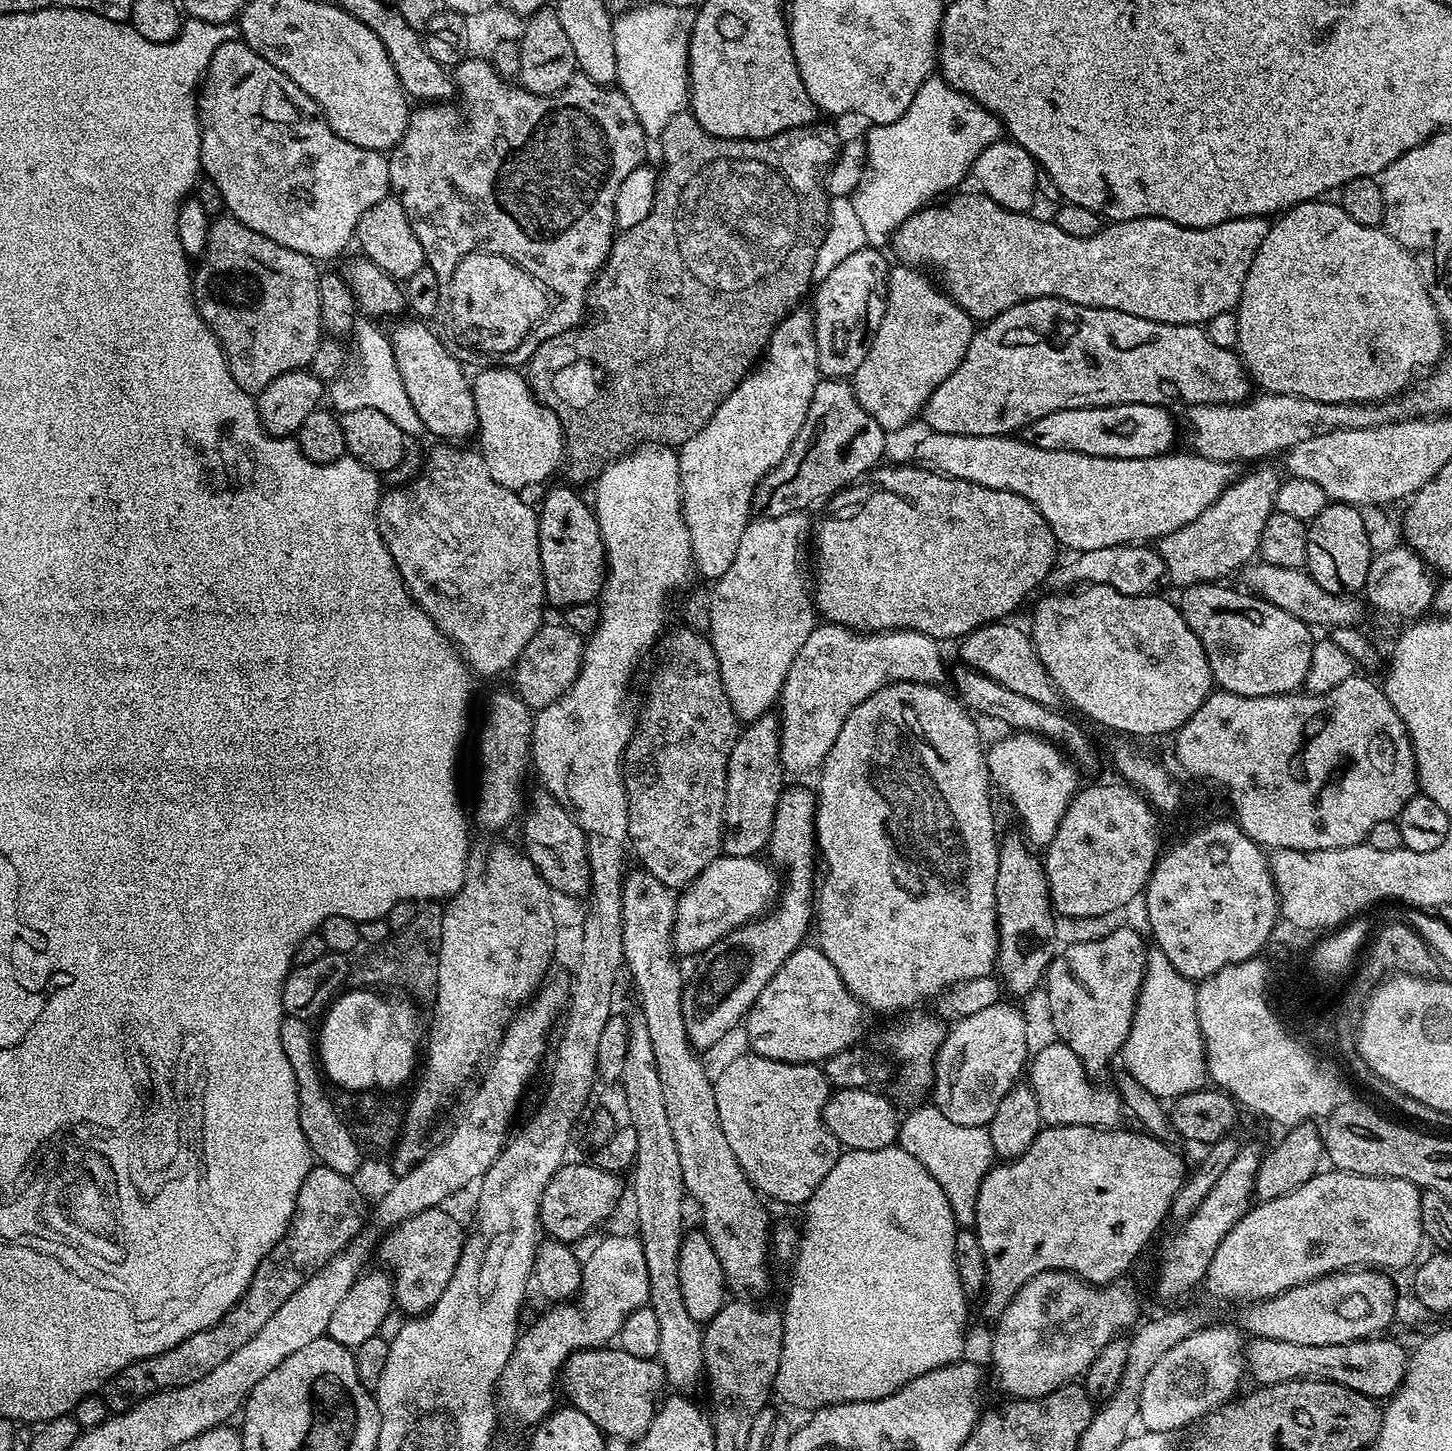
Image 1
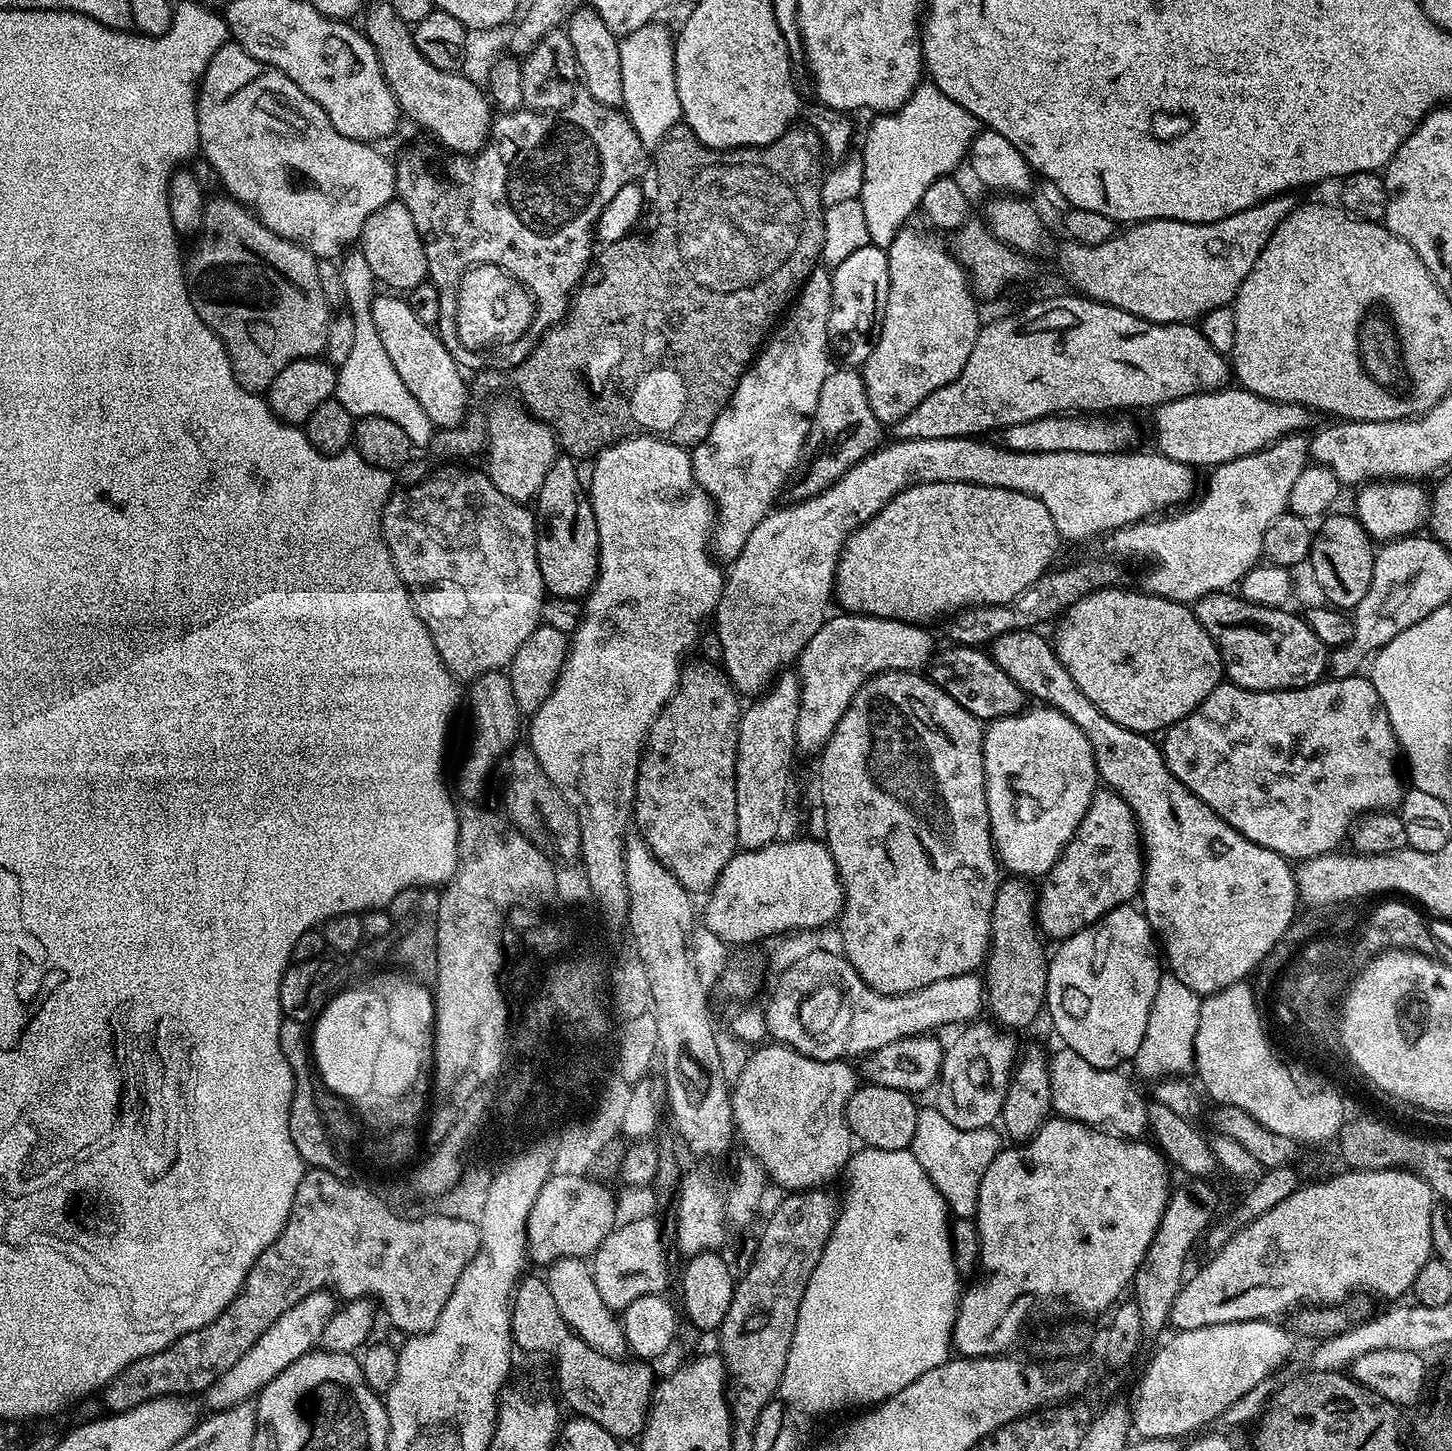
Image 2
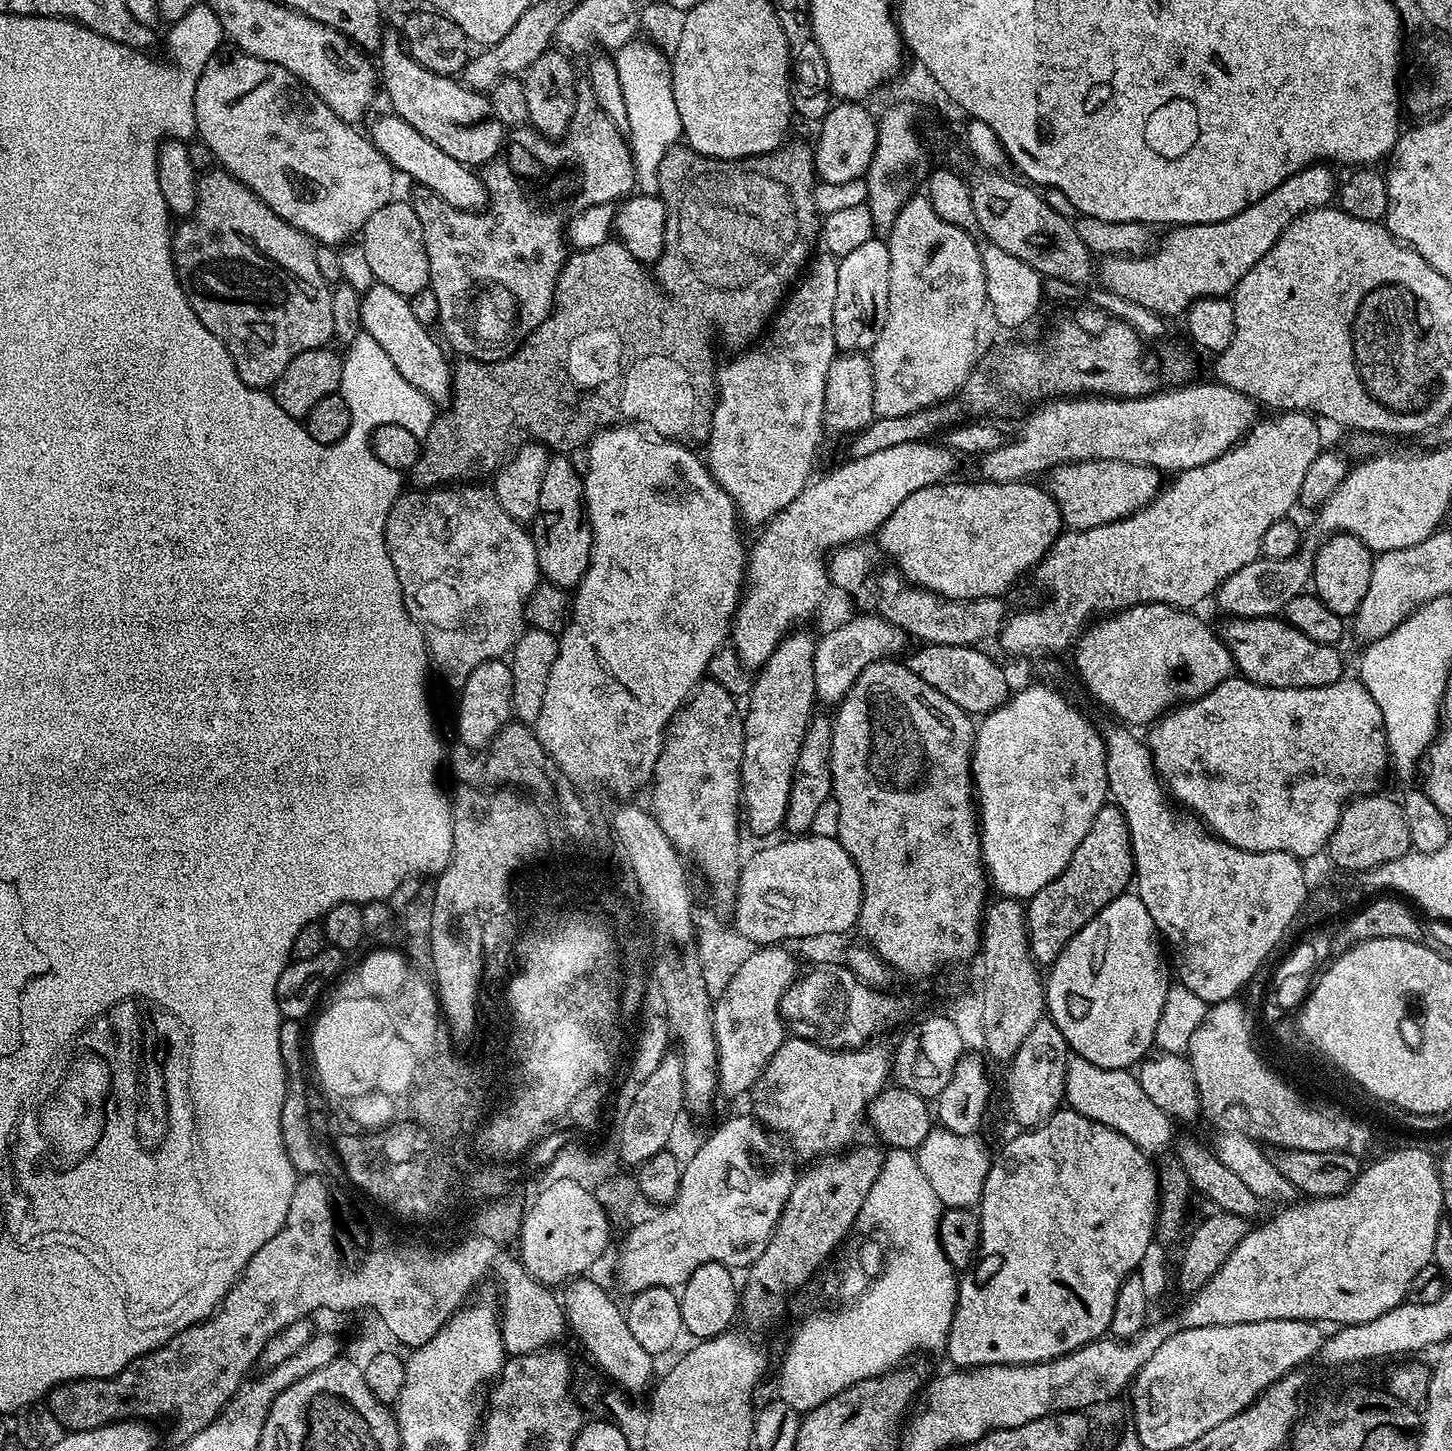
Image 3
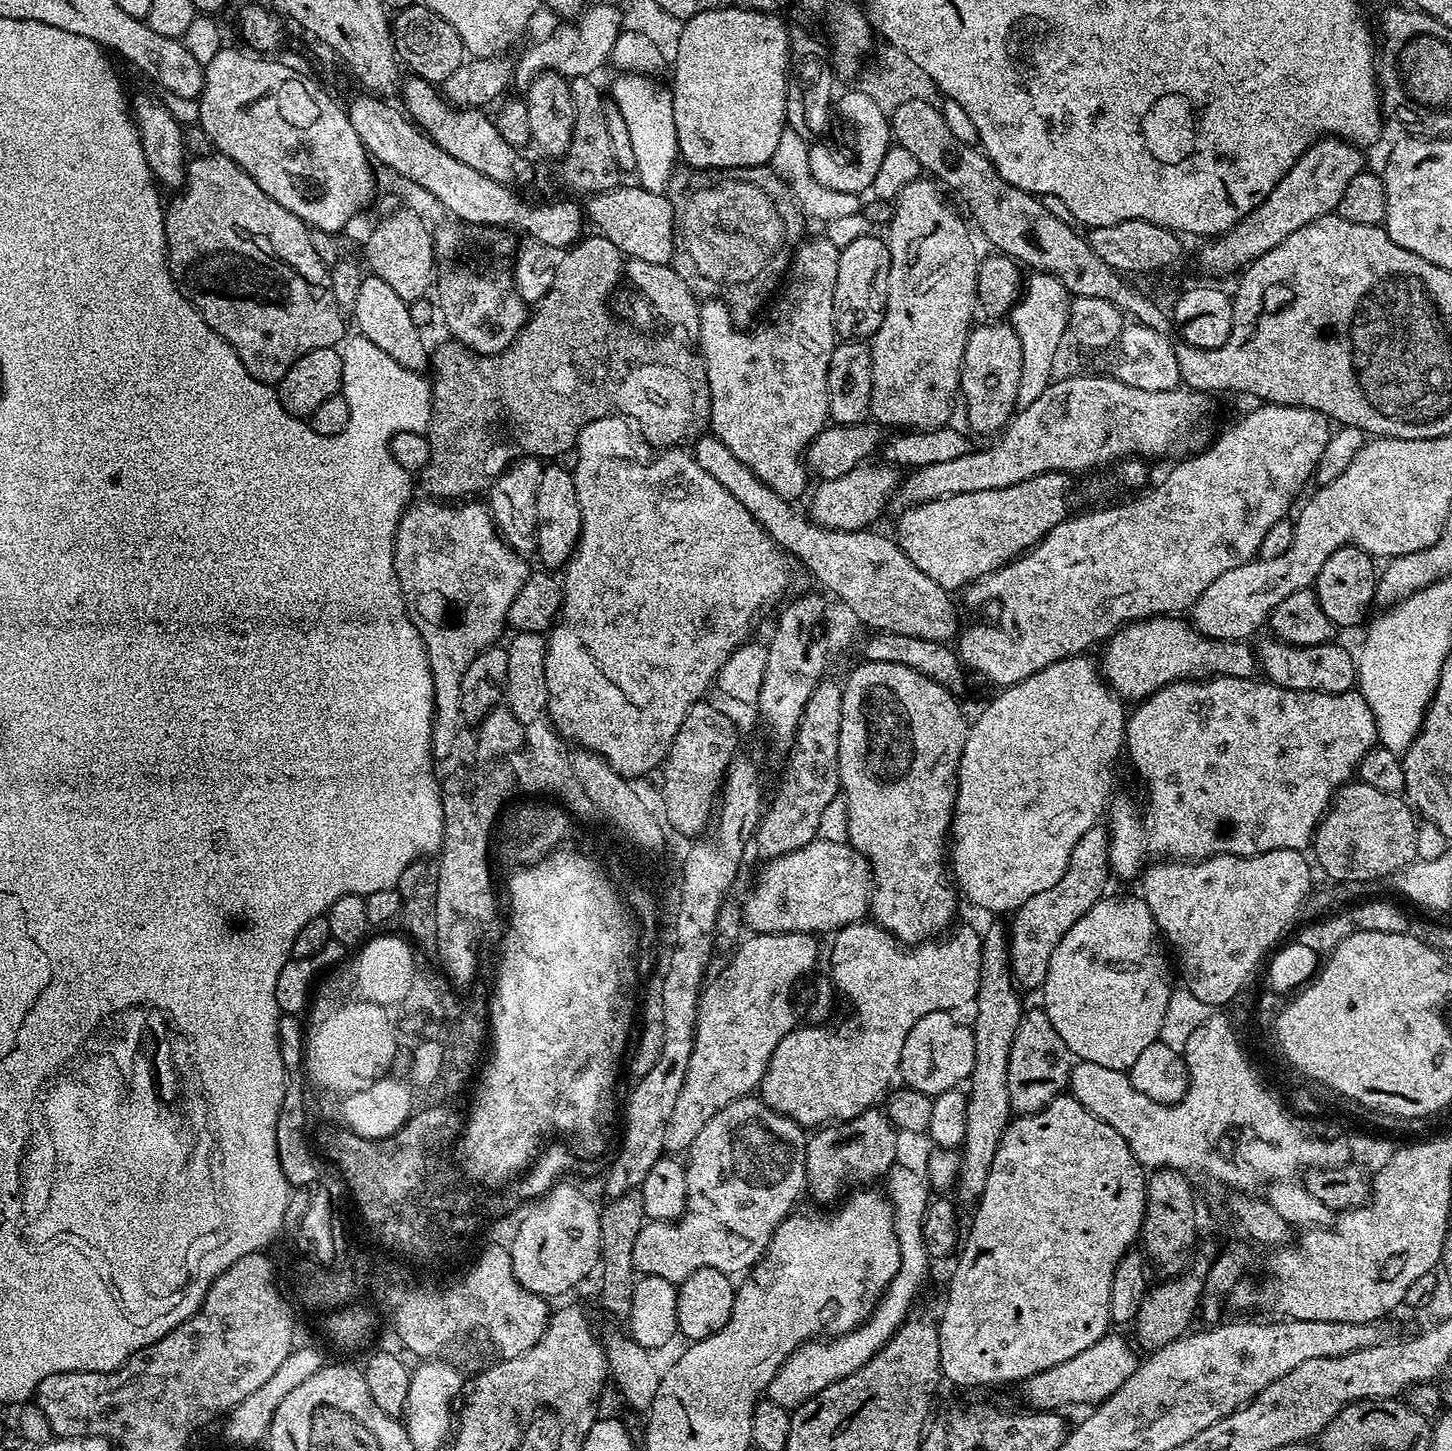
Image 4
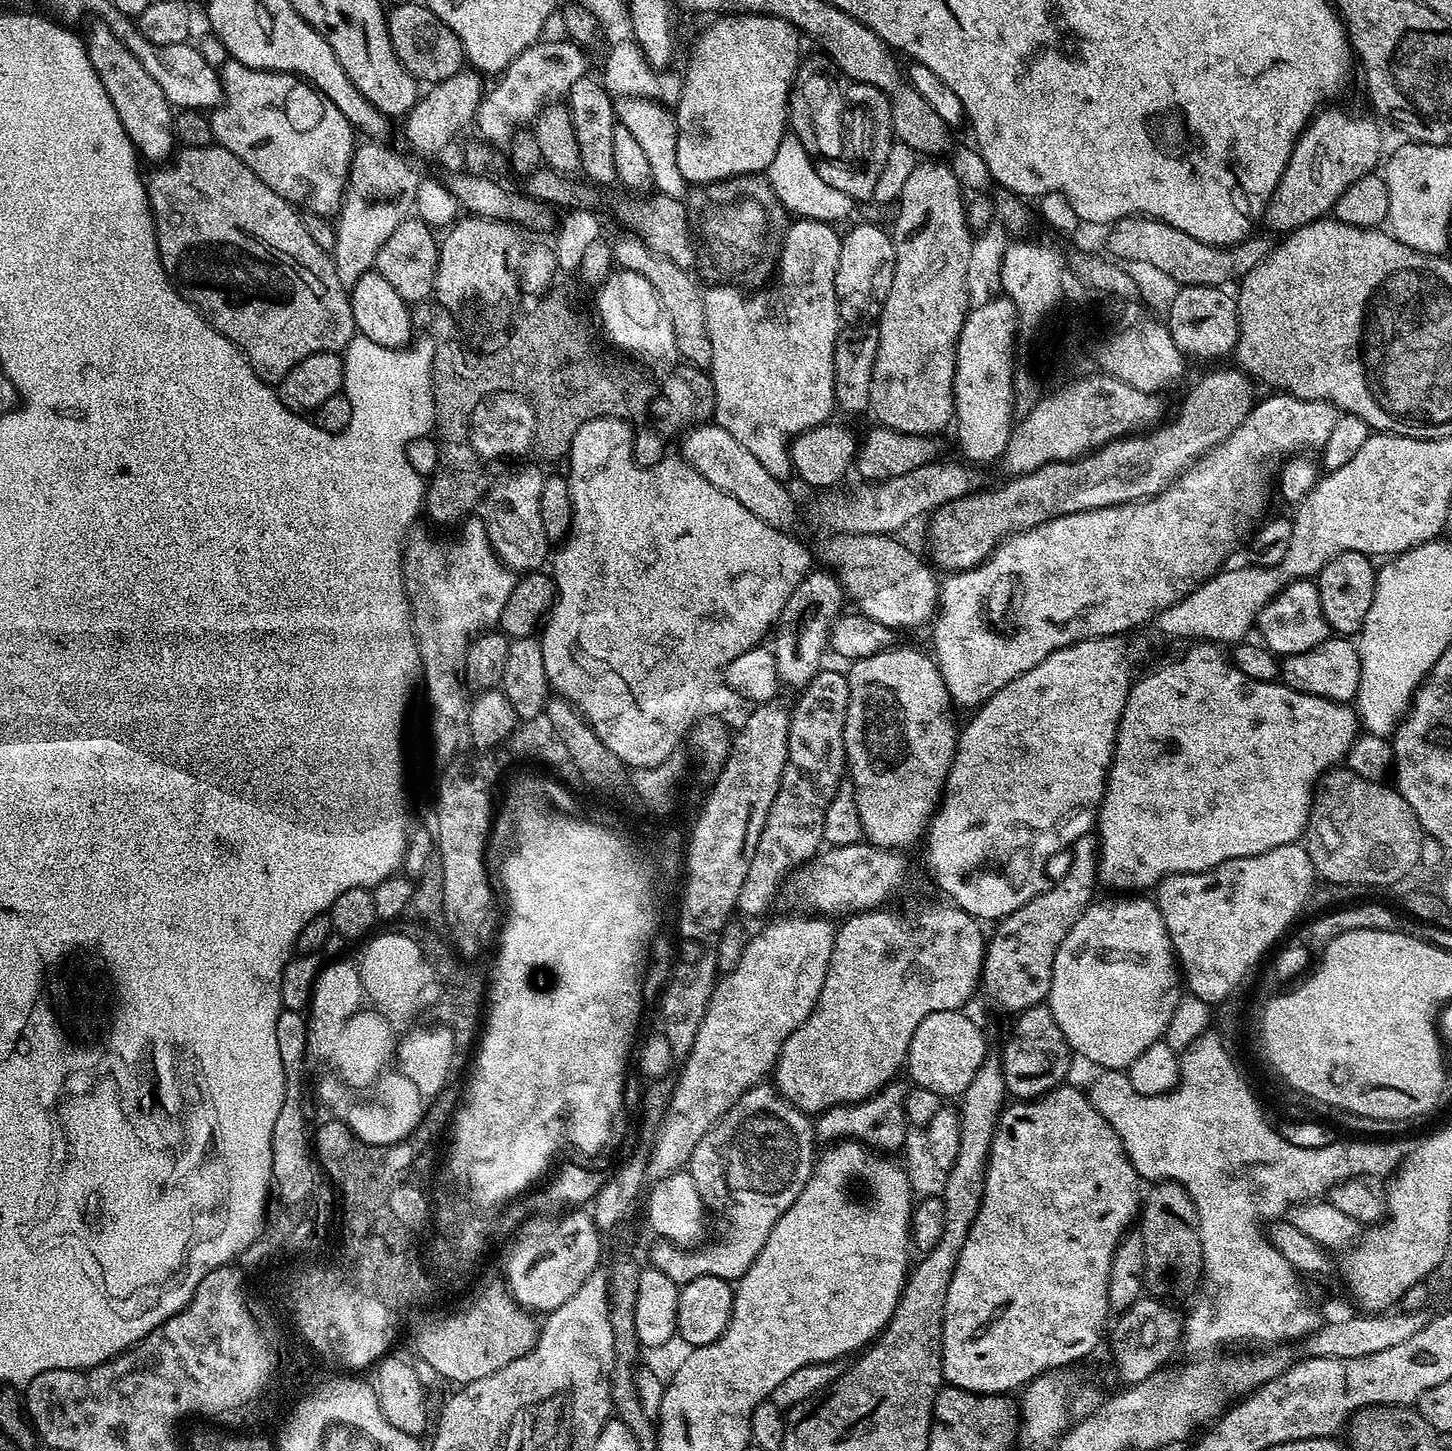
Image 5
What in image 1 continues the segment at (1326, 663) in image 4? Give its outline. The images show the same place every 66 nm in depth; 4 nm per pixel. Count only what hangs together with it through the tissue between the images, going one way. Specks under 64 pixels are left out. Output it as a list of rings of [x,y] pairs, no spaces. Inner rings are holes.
[[[1224,582],[1190,584],[1178,599],[1186,626],[1198,634],[1198,642],[1206,650],[1215,687],[1246,698],[1295,693],[1310,668],[1313,629],[1263,597],[1226,585]]]

